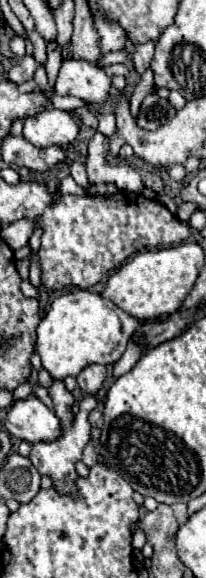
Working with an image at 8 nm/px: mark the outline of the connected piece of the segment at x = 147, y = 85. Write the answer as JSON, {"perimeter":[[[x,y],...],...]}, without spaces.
{"perimeter":[[[146,70],[146,72],[140,76],[140,82],[138,82],[138,86],[136,86],[136,90],[132,92],[132,98],[130,98],[130,108],[132,108],[133,118],[136,118],[138,115],[142,100],[144,100],[148,94],[152,94],[154,90],[156,90],[156,86],[154,86],[154,80],[152,80],[152,70]]]}

